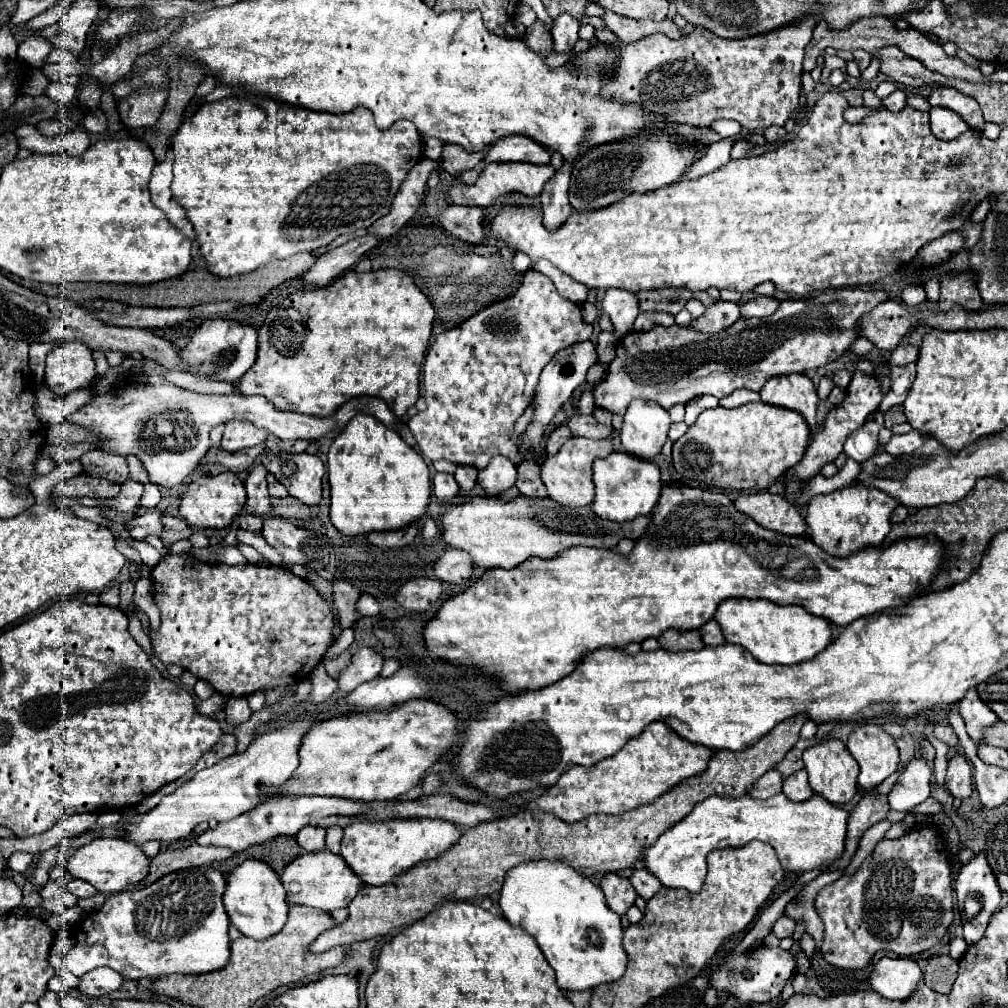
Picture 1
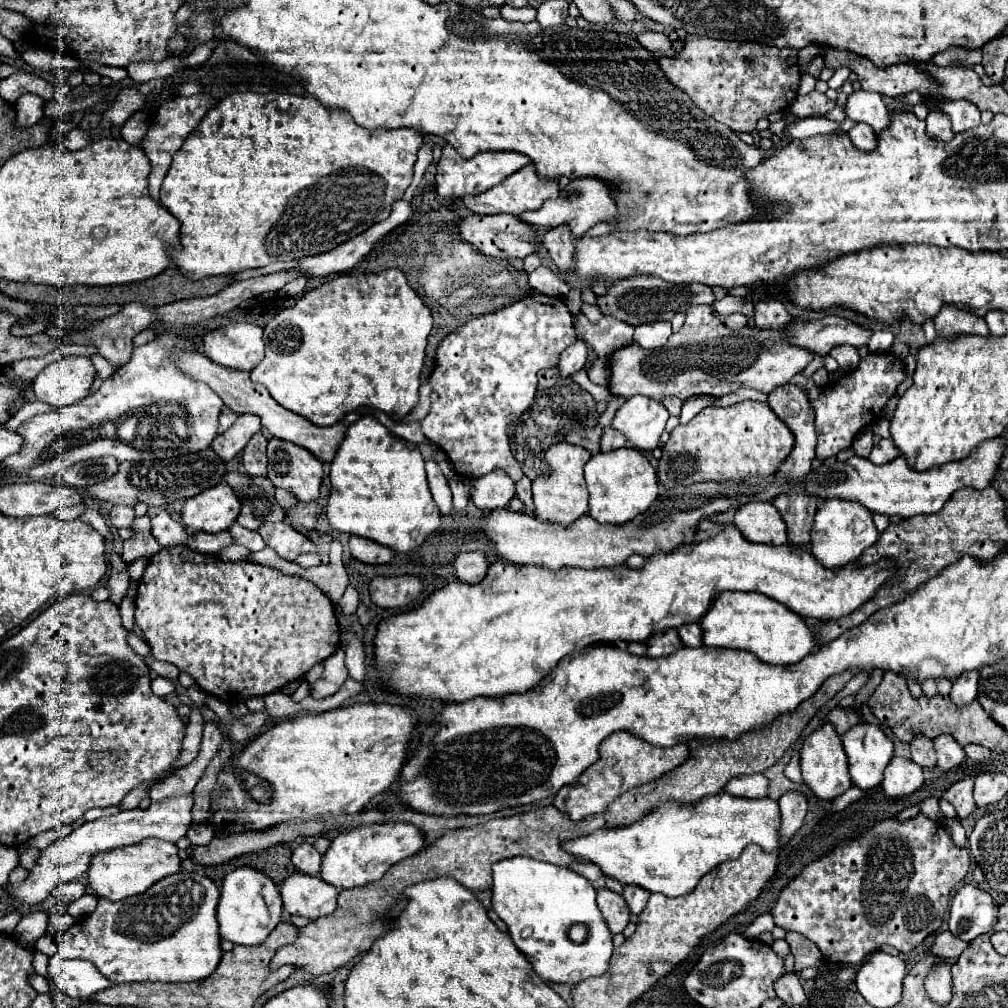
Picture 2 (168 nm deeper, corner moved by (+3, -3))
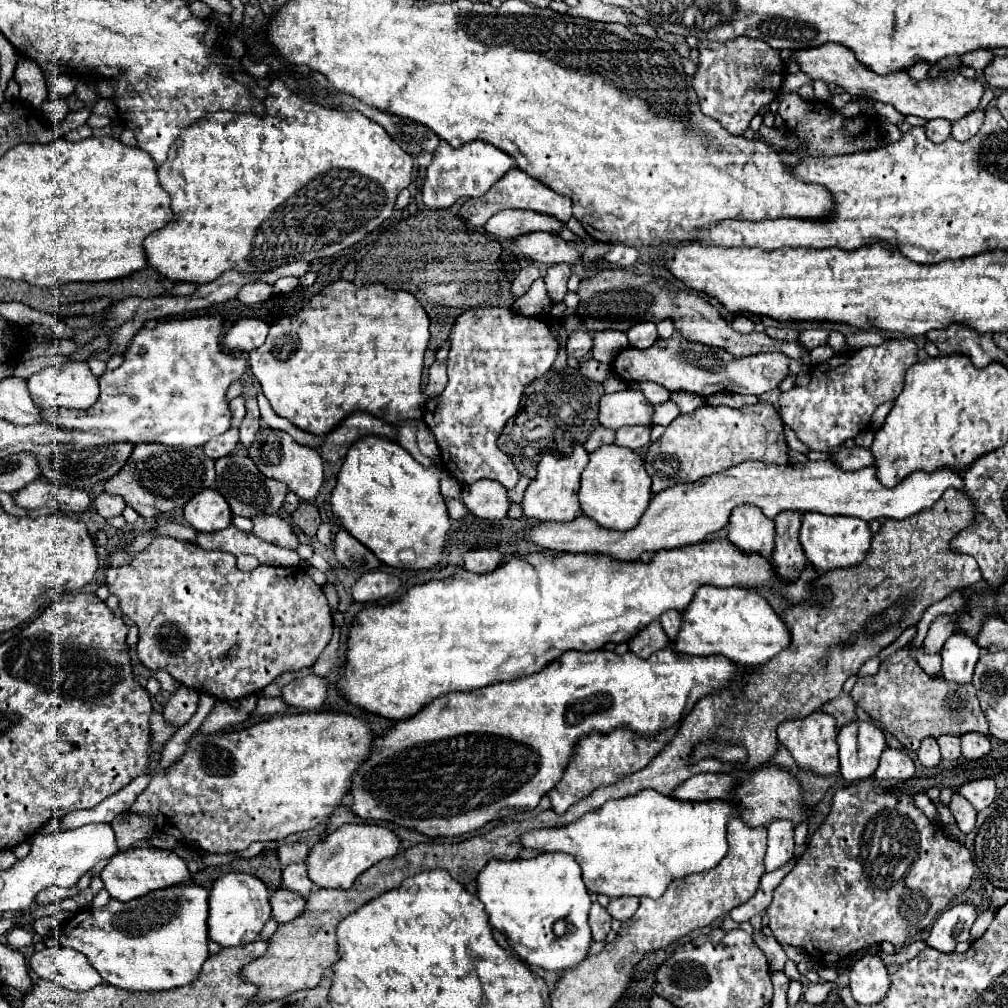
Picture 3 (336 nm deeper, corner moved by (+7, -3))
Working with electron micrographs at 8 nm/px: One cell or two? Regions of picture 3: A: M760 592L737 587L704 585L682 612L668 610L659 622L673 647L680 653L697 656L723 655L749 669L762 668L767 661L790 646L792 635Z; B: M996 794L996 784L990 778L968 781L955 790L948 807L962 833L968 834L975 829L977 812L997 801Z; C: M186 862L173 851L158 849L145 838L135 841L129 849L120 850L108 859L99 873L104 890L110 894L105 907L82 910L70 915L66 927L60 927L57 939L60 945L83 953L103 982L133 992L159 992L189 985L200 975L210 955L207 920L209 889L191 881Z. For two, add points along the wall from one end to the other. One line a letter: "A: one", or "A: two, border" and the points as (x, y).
A: two, border (681, 614), (681, 625), (673, 644)
B: two, border (958, 790), (957, 792), (973, 806), (976, 812)
C: two, border (191, 881), (157, 888), (127, 901), (111, 898)

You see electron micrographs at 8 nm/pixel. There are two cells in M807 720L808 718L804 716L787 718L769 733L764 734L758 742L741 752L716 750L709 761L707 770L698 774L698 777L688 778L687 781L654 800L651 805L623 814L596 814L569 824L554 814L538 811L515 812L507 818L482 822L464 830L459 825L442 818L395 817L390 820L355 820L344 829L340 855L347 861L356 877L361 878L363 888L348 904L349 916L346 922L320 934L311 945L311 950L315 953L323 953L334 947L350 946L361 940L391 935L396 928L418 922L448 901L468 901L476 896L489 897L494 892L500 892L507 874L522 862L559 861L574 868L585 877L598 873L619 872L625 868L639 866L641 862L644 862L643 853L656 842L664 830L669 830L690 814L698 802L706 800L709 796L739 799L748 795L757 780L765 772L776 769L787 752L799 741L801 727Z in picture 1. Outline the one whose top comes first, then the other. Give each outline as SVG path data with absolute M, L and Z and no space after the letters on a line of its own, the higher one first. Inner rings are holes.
M798 716L787 718L779 723L769 733L764 734L758 742L749 746L741 752L732 750L716 750L713 754L707 770L698 774L698 777L688 778L687 781L675 786L657 798L651 805L645 805L638 809L631 810L623 814L596 814L585 818L579 822L569 824L563 822L554 814L538 811L513 813L507 818L494 820L493 822L482 822L477 826L463 830L463 836L455 846L451 846L446 853L431 861L421 862L418 866L407 870L397 877L394 882L381 886L363 886L357 893L357 897L348 904L348 918L346 922L336 925L331 930L326 930L316 938L311 945L311 950L315 953L323 953L338 946L350 946L361 940L373 937L391 935L391 932L400 926L405 927L418 922L423 917L442 906L448 901L468 901L476 896L489 897L494 892L500 892L507 874L522 862L537 862L538 860L559 861L574 868L581 876L589 877L598 873L619 872L625 868L639 866L644 862L643 853L649 849L657 838L663 834L664 830L669 830L681 819L690 814L695 804L706 800L709 796L721 796L724 798L739 799L748 795L757 780L765 772L776 769L787 752L799 741L801 727L808 718Z
M442 818L358 819L344 829L340 855L356 877L361 878L363 886L381 886L394 882L421 862L438 858L455 846L462 836L462 827Z

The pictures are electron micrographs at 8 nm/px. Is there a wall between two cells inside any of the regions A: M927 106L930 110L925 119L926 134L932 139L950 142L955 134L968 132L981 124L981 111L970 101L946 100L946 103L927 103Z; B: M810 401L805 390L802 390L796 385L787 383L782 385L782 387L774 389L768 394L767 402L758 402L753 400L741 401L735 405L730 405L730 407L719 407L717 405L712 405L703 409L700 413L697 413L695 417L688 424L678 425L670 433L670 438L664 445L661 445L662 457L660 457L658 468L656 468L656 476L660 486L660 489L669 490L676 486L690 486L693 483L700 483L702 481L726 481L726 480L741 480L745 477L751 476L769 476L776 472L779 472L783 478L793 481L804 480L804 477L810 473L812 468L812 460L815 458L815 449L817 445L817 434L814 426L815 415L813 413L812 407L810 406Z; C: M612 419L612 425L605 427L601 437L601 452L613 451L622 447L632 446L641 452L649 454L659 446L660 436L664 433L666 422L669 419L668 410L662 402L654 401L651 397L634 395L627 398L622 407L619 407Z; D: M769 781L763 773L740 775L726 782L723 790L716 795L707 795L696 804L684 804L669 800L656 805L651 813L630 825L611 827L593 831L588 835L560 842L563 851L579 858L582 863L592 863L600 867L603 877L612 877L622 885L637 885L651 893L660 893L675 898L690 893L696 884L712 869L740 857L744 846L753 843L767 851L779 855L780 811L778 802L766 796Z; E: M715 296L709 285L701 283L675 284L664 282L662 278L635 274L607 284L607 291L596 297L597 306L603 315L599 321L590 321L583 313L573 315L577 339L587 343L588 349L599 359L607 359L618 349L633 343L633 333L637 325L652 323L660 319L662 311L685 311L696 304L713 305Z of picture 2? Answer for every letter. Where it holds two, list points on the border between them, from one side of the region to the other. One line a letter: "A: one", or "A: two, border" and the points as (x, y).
A: two, border (930, 109), (938, 106), (945, 112), (950, 119), (951, 129), (955, 133)
B: two, border (767, 402), (793, 437), (791, 449), (781, 463), (779, 471)
C: two, border (610, 426), (618, 429), (630, 444)
D: two, border (722, 791), (748, 798), (766, 797)
E: two, border (603, 316), (614, 316), (635, 327)

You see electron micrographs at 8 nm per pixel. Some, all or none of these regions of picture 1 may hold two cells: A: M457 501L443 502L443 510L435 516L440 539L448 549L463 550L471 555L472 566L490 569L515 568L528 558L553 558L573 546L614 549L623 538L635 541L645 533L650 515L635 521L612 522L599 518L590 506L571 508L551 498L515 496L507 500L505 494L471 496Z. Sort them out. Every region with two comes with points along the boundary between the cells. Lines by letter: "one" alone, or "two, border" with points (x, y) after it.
A: one

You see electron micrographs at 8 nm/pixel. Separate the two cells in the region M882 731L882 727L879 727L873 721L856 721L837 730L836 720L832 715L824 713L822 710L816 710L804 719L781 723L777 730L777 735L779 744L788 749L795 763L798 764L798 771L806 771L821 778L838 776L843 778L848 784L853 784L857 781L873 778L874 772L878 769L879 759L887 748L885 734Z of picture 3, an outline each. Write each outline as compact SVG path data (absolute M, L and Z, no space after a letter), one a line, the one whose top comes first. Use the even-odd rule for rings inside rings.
M816 710L804 719L785 721L781 723L777 730L779 744L788 749L796 764L798 771L806 771L817 777L829 778L830 776L838 776L839 774L839 748L837 744L837 724L832 715L824 713L822 710Z
M856 721L837 730L839 748L839 774L848 784L873 778L878 769L879 759L887 748L885 734L875 722Z

